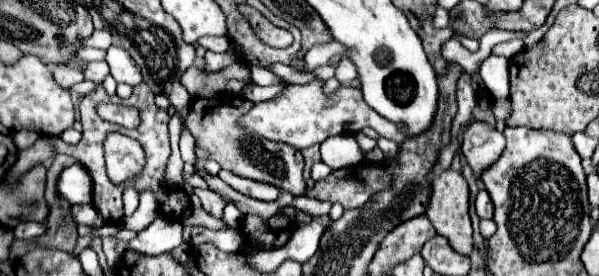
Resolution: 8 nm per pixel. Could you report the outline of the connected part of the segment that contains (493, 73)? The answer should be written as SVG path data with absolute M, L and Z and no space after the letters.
M490 55L486 61L482 61L480 65L480 75L482 81L488 89L488 93L494 99L504 99L508 97L508 59L506 57L498 57L498 55Z

